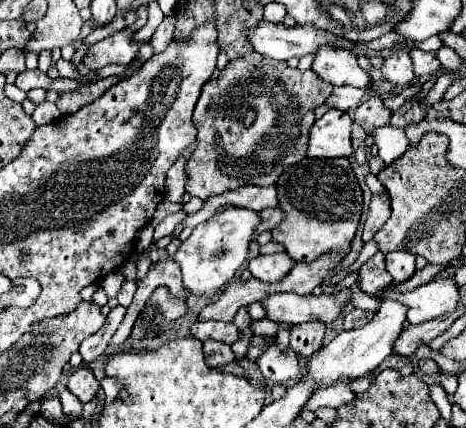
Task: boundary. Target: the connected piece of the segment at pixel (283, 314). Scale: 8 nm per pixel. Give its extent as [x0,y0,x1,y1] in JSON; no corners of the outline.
[263,289,351,323]

